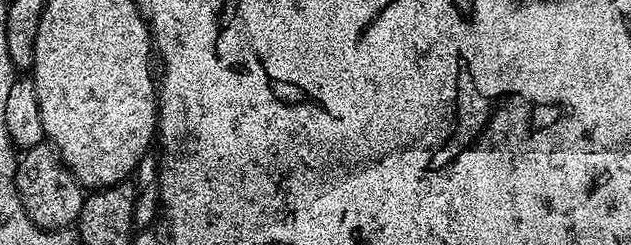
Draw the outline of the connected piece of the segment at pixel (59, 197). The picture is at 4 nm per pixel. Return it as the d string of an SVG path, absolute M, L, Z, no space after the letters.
M41 143L23 150L16 162L16 191L30 219L40 229L63 229L75 226L82 211L85 190L60 161L51 144Z

